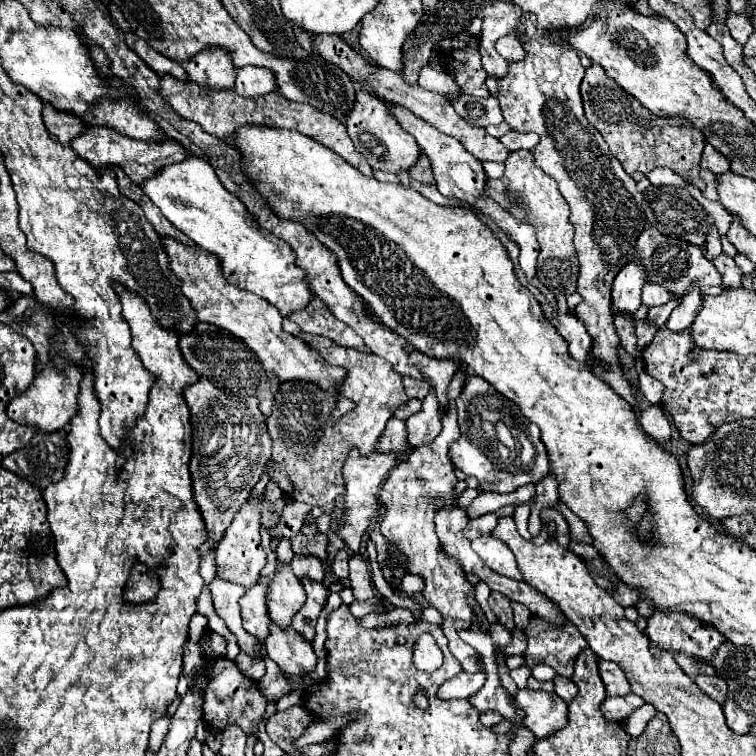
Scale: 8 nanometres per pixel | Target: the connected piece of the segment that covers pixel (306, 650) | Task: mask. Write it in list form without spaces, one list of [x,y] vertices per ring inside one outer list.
[[[277,623],[269,625],[269,637],[263,641],[267,649],[267,657],[273,659],[285,675],[301,675],[305,685],[311,685],[307,677],[309,671],[315,669],[317,657],[313,647],[303,635],[299,635],[293,627],[281,629]]]

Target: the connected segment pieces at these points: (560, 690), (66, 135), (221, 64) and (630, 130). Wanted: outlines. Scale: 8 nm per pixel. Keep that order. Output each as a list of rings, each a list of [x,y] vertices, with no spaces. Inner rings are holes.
[[[557,675],[553,681],[555,681],[555,693],[563,697],[567,703],[571,703],[577,695],[577,685],[569,677],[561,677],[561,675]]]
[[[51,105],[43,107],[43,119],[45,119],[47,131],[55,135],[63,145],[71,145],[71,141],[83,133],[83,123],[75,115],[61,113]]]
[[[207,47],[185,63],[185,71],[191,81],[207,85],[211,89],[231,89],[235,83],[235,65],[229,51],[221,47]]]
[[[597,63],[585,69],[581,97],[585,117],[591,125],[597,127],[597,131],[607,141],[613,157],[621,161],[627,173],[649,173],[655,167],[669,167],[685,179],[691,179],[691,183],[701,191],[705,189],[705,181],[699,177],[699,161],[705,139],[695,127],[691,127],[691,123],[687,123],[687,119],[663,119],[651,115],[651,111],[647,111],[637,99],[631,99],[631,95],[627,95],[611,77],[607,77],[603,67]]]

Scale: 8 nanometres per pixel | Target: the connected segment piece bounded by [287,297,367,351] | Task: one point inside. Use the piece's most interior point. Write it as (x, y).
(315, 318)

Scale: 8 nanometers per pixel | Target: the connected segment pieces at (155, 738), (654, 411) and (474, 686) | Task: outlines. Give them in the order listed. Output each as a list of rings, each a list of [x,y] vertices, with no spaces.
[[[163,715],[161,719],[157,719],[153,723],[153,727],[151,727],[151,739],[149,739],[149,749],[151,751],[157,751],[161,747],[163,739],[167,735],[167,729],[169,729],[169,721],[171,721],[171,717],[169,715]]]
[[[649,405],[641,413],[641,427],[651,439],[669,439],[671,423],[661,405]]]
[[[477,671],[477,673],[459,673],[453,679],[449,679],[447,683],[443,683],[437,691],[437,695],[441,699],[469,699],[471,695],[475,695],[487,681],[487,673],[485,671]]]

